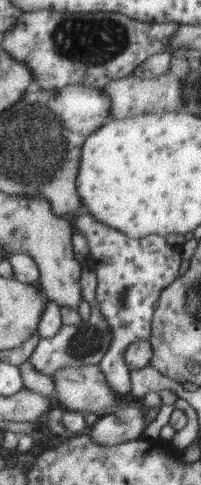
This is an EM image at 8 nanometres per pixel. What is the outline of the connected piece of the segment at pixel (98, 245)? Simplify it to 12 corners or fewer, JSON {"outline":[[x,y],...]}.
{"outline":[[79,215],[109,327],[98,366],[128,402],[126,349],[150,339],[182,252]]}

